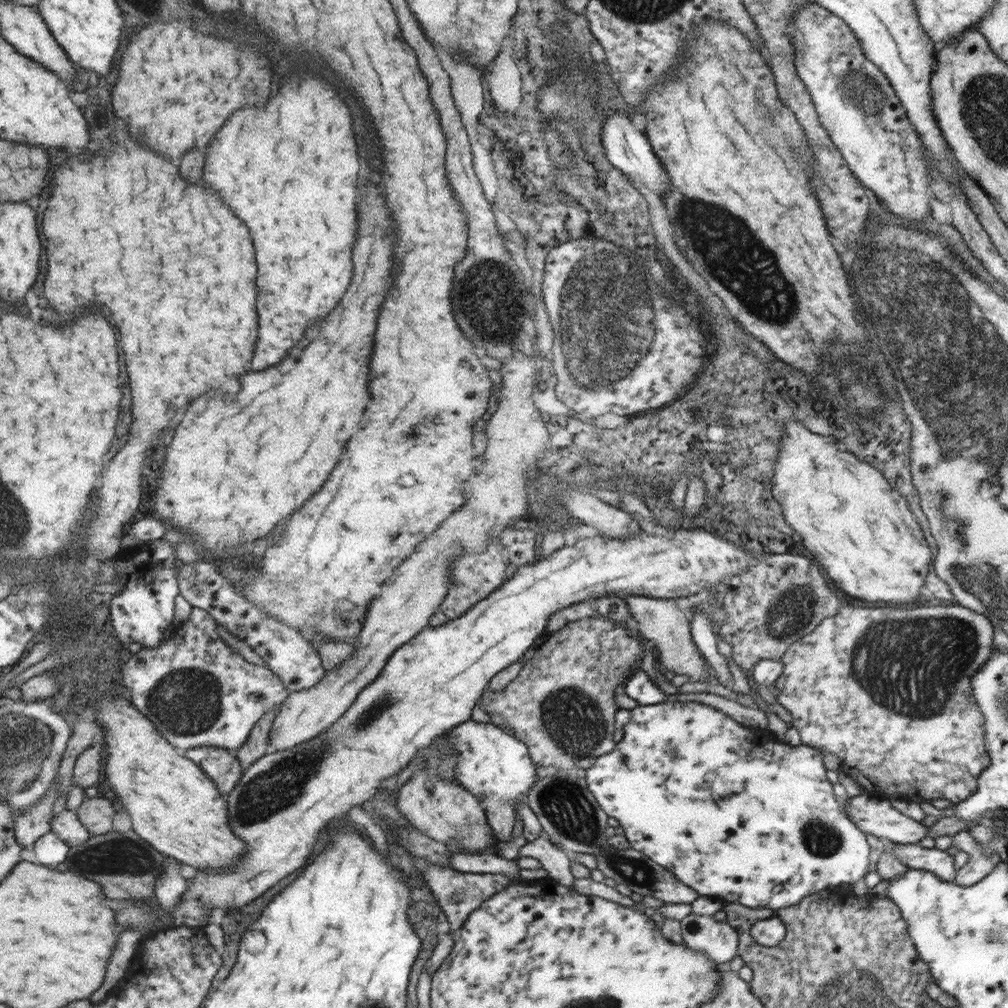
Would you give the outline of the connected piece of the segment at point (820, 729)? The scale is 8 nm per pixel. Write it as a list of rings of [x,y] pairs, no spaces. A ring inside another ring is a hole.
[[[930,600],[928,604],[915,604],[912,608],[914,610],[908,610],[908,616],[906,616],[906,612],[890,610],[890,608],[845,606],[836,616],[825,618],[812,633],[792,644],[779,660],[784,668],[778,680],[775,680],[775,686],[779,692],[776,700],[791,712],[793,726],[800,734],[801,744],[836,754],[842,760],[844,772],[857,780],[863,792],[871,798],[915,801],[946,799],[954,802],[956,806],[976,793],[979,789],[979,774],[991,765],[991,757],[985,749],[984,717],[978,708],[979,704],[974,702],[975,696],[972,696],[972,686],[968,682],[976,674],[976,668],[980,670],[980,666],[991,658],[993,624],[990,624],[983,614],[960,605],[943,606]],[[920,614],[924,616],[924,642],[922,642],[922,630],[920,630],[922,628]]]

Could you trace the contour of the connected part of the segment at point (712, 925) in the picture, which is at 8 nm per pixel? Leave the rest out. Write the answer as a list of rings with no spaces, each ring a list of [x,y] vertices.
[[[688,914],[680,921],[681,935],[685,945],[692,950],[699,950],[707,954],[717,964],[728,965],[730,960],[739,952],[739,933],[731,924],[718,922],[714,916],[700,916]]]

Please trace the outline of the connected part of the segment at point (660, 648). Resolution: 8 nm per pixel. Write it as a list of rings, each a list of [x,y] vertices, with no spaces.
[[[637,595],[626,597],[627,607],[632,618],[638,622],[640,634],[655,644],[656,662],[661,662],[666,670],[676,674],[686,674],[690,682],[713,681],[713,670],[692,640],[690,619],[674,599],[649,598]]]

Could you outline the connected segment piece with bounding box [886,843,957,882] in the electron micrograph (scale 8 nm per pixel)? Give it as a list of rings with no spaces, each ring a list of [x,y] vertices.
[[[894,843],[894,846],[887,845],[886,850],[888,853],[894,853],[896,859],[909,869],[932,871],[944,881],[954,881],[957,873],[954,869],[954,858],[947,851],[936,848],[928,850],[918,844],[902,845],[899,843]]]

